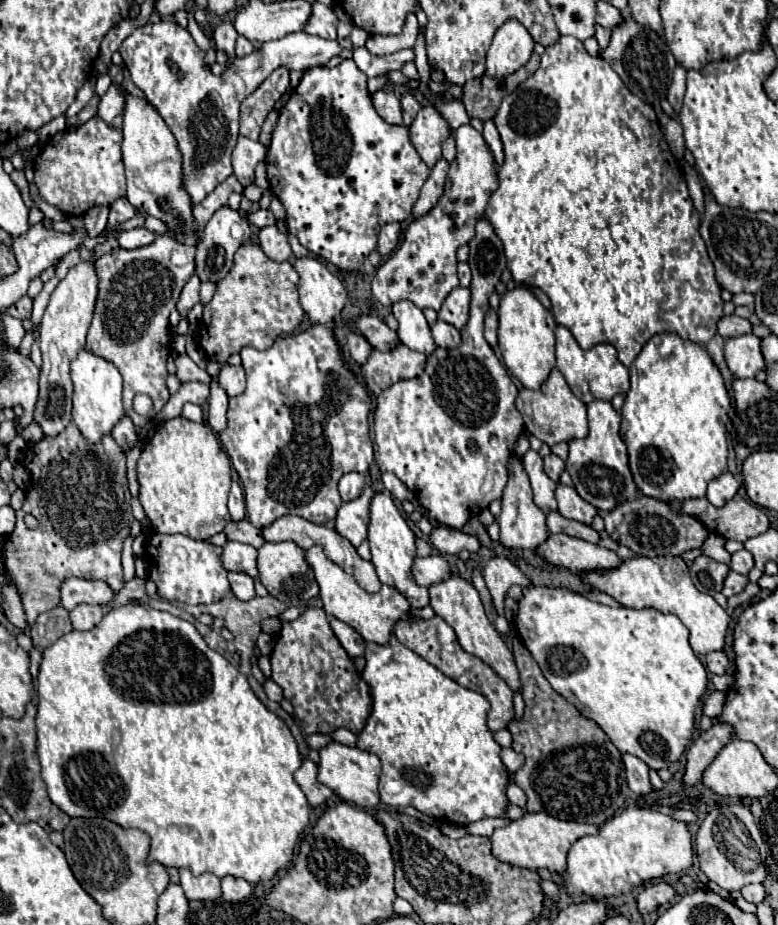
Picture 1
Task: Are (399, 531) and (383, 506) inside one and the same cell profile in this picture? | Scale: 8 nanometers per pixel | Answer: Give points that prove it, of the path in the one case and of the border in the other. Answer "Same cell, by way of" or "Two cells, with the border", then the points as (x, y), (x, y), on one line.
Same cell, by way of (386, 518)

